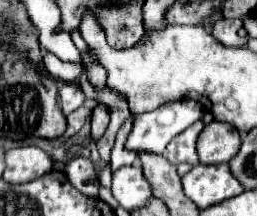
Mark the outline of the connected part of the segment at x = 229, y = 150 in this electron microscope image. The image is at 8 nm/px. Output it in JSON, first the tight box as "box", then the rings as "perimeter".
{"box":[197,121,241,165],"perimeter":[[[211,121],[203,127],[197,139],[197,155],[203,165],[229,163],[231,157],[239,151],[241,137],[235,127],[221,121]]]}

